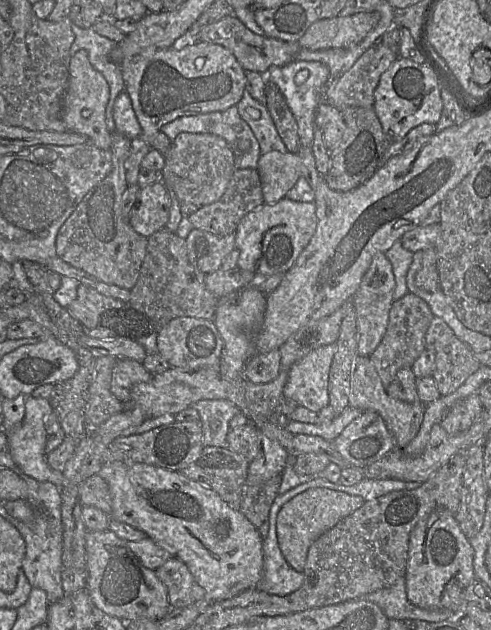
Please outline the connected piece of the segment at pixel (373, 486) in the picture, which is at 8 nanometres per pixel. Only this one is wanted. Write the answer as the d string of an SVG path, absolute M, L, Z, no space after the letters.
M365 477L359 483L352 486L332 483L325 479L325 485L320 487L361 496L365 501L369 501L393 491L415 489L419 487L421 483L423 482L401 481L391 478L373 479Z

